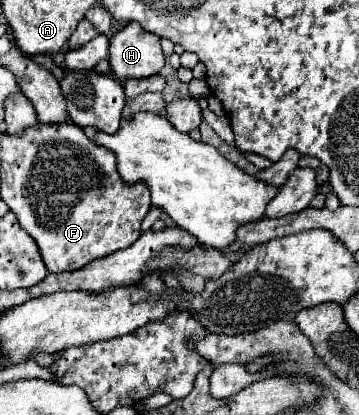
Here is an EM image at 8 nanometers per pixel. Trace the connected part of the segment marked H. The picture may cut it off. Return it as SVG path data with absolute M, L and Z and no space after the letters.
M130 22L112 34L108 62L118 80L158 74L164 66L160 38L148 34L138 22Z

